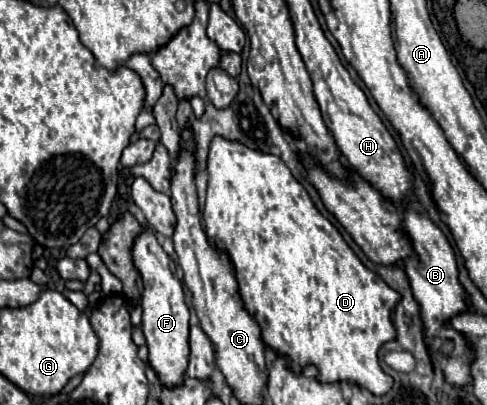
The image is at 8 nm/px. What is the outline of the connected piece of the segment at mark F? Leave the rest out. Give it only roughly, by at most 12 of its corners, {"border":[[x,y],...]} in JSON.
{"border":[[150,225],[132,259],[142,331],[162,385],[188,367],[190,309]]}

